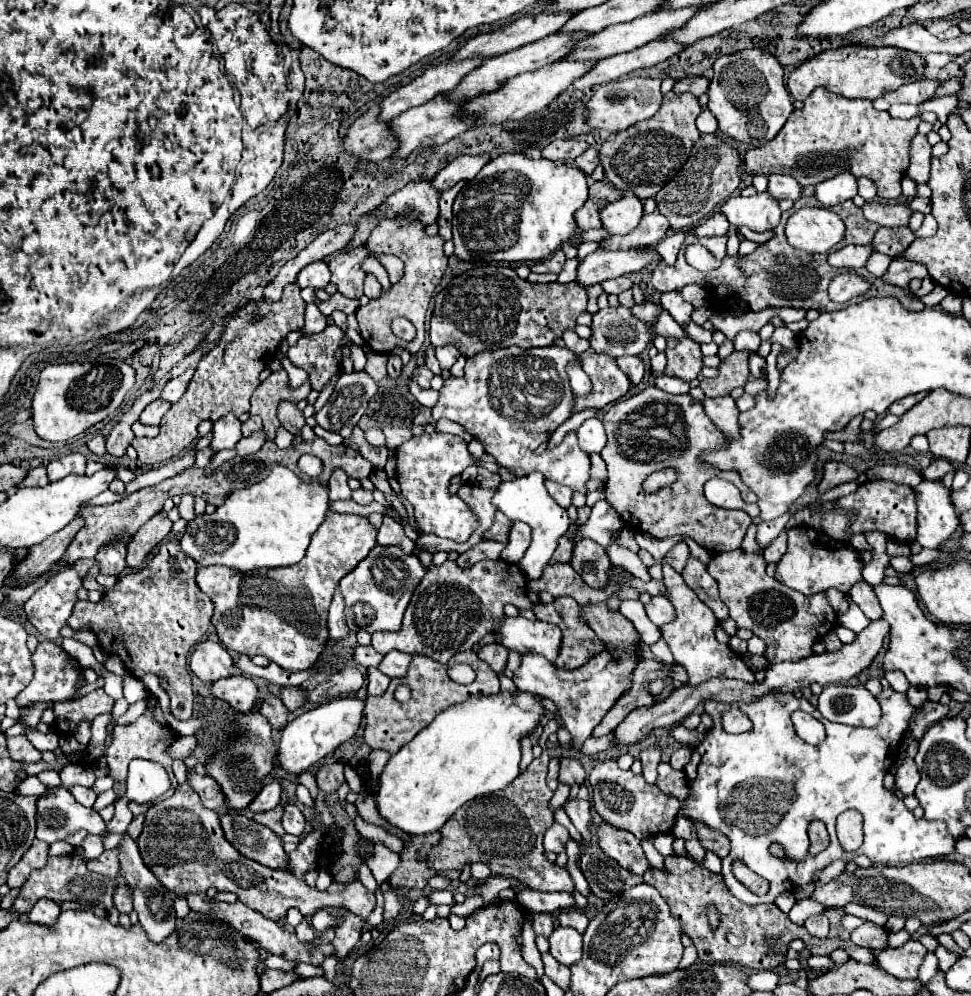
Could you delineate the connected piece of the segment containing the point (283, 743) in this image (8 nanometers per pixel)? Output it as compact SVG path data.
M336 699L320 707L314 707L296 717L294 721L290 721L282 729L282 739L278 743L278 753L276 753L282 771L290 775L300 775L308 771L312 765L316 765L320 759L324 759L328 753L332 753L338 745L354 737L354 733L360 727L362 711L364 711L364 701L360 699Z

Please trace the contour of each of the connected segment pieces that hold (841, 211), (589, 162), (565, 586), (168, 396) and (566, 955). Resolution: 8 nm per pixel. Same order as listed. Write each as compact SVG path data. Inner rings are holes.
M846 201L846 203L830 207L830 209L836 211L842 217L844 225L846 225L846 237L842 241L842 247L850 245L850 243L854 243L854 245L868 245L872 243L874 233L880 227L870 223L870 221L866 221L860 207L856 207L852 201Z
M590 147L586 153L582 153L578 159L572 161L578 169L582 169L582 173L590 175L594 171L594 167L598 165L598 151L594 147Z
M548 565L542 573L540 579L530 581L530 589L538 595L542 591L548 591L552 597L564 597L570 595L574 597L580 605L588 605L588 603L602 603L606 597L616 595L621 601L638 600L639 592L633 588L620 589L617 585L610 585L606 589L588 589L582 581L582 577L568 565Z
M188 369L186 373L182 373L182 375L178 375L178 377L172 377L172 379L164 385L164 389L162 389L162 393L160 393L160 399L170 401L170 403L176 403L176 401L184 395L184 391L186 391L192 375L194 375L194 369Z
M558 925L550 935L550 953L566 967L578 963L582 957L582 935L572 927Z

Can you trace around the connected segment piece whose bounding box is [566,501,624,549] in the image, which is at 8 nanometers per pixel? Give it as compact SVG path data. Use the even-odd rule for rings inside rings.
M600 501L592 507L592 515L588 517L588 521L580 527L580 531L568 531L566 535L570 539L592 539L598 545L602 545L604 549L610 547L612 541L612 533L620 531L624 527L624 521L618 517L618 513L610 507L610 503Z

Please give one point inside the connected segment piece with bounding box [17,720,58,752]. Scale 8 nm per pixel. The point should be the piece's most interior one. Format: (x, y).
(43, 742)

